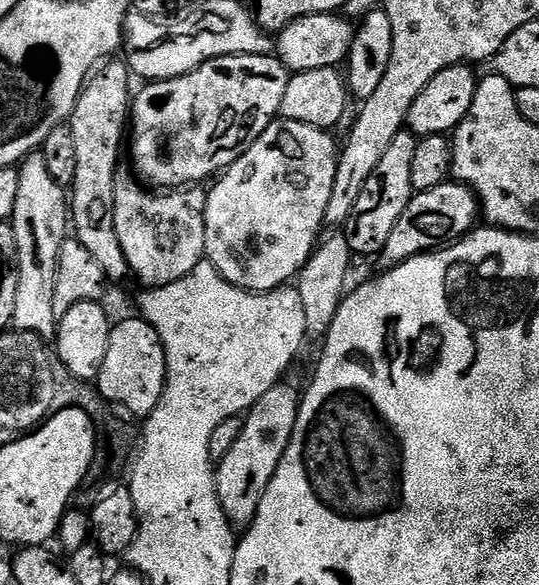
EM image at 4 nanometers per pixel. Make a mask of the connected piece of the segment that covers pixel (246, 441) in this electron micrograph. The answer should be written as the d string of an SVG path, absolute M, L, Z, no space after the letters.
M289 381L277 383L244 416L245 428L239 433L239 441L227 453L227 457L219 460L215 467L217 492L223 505L223 513L237 529L248 529L255 521L255 513L259 509L259 501L263 501L263 493L267 485L271 485L271 477L275 477L275 469L279 469L279 461L287 449L297 424L299 391Z

